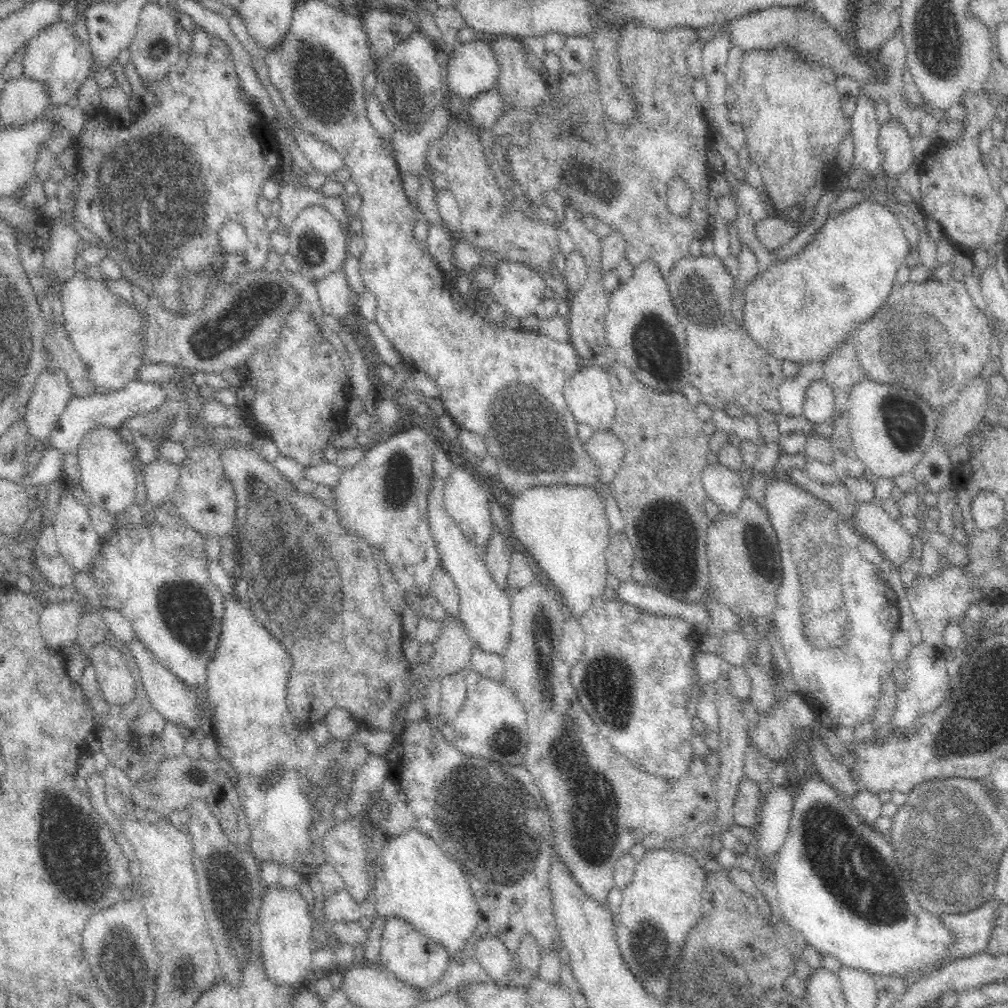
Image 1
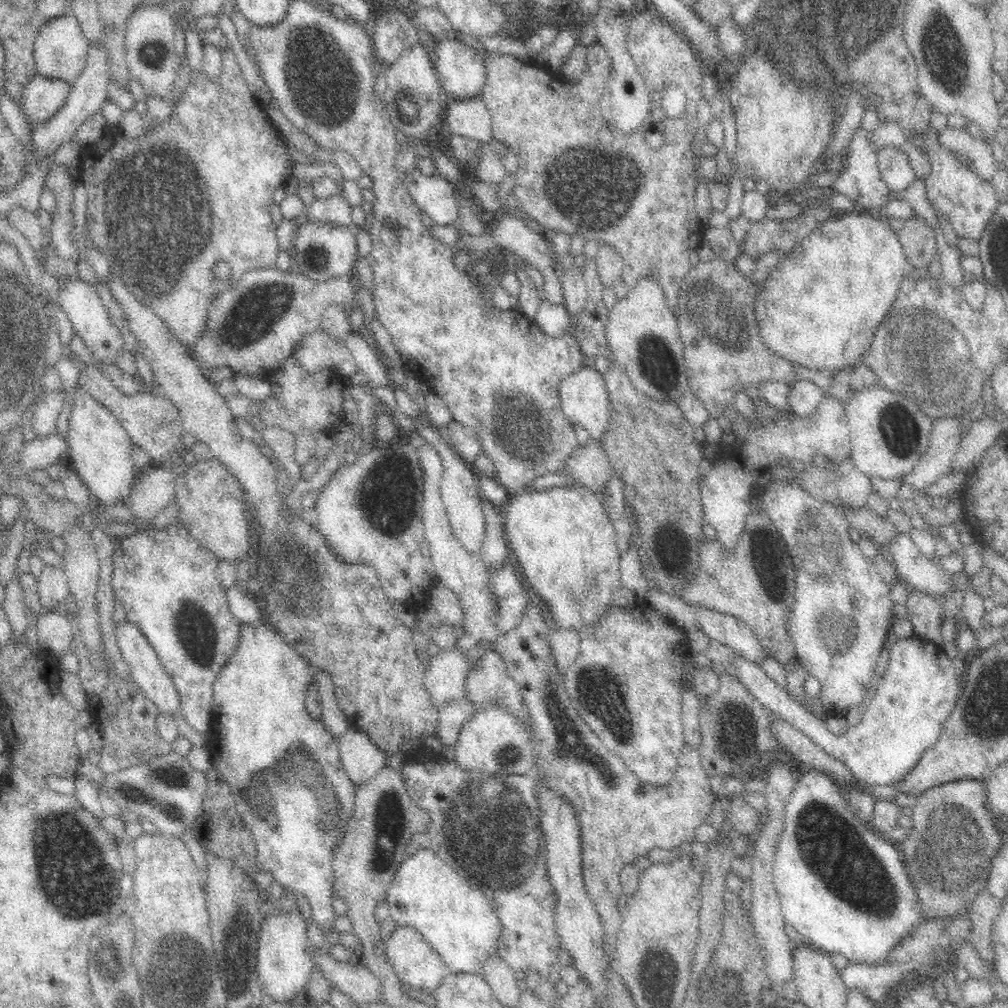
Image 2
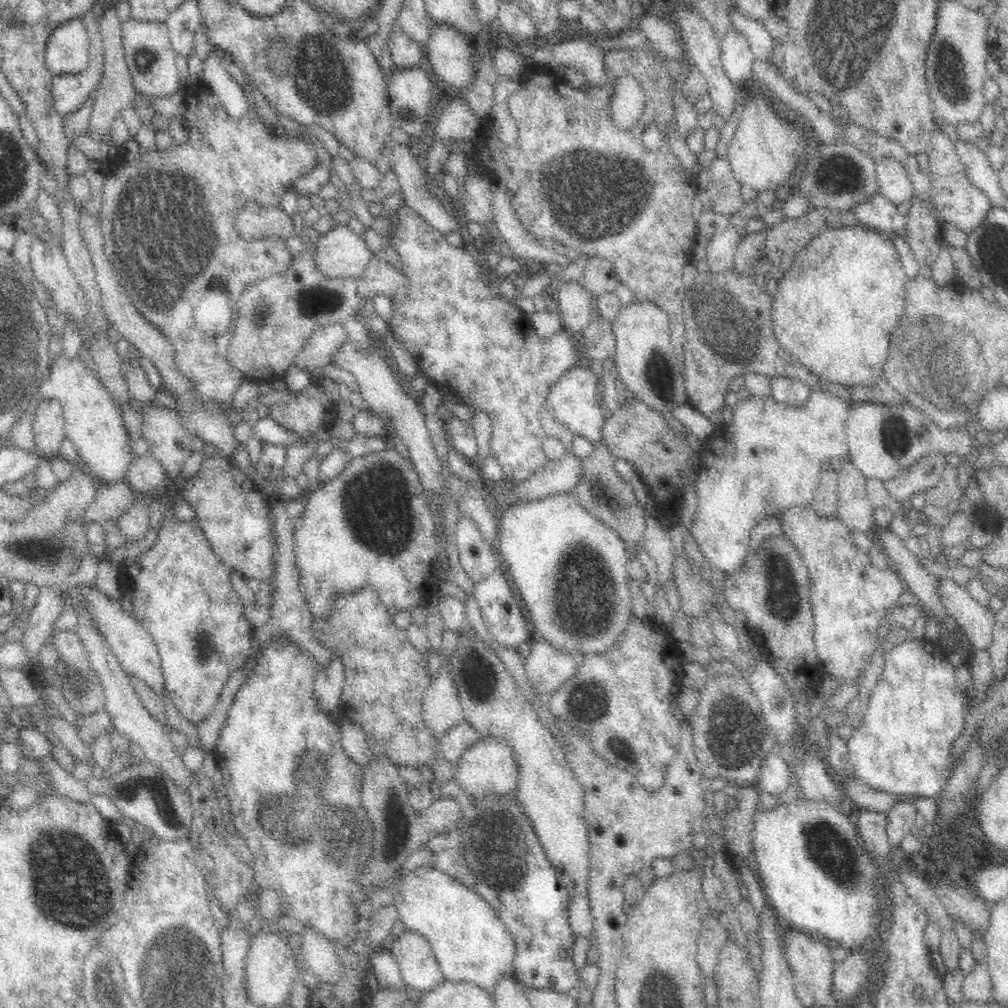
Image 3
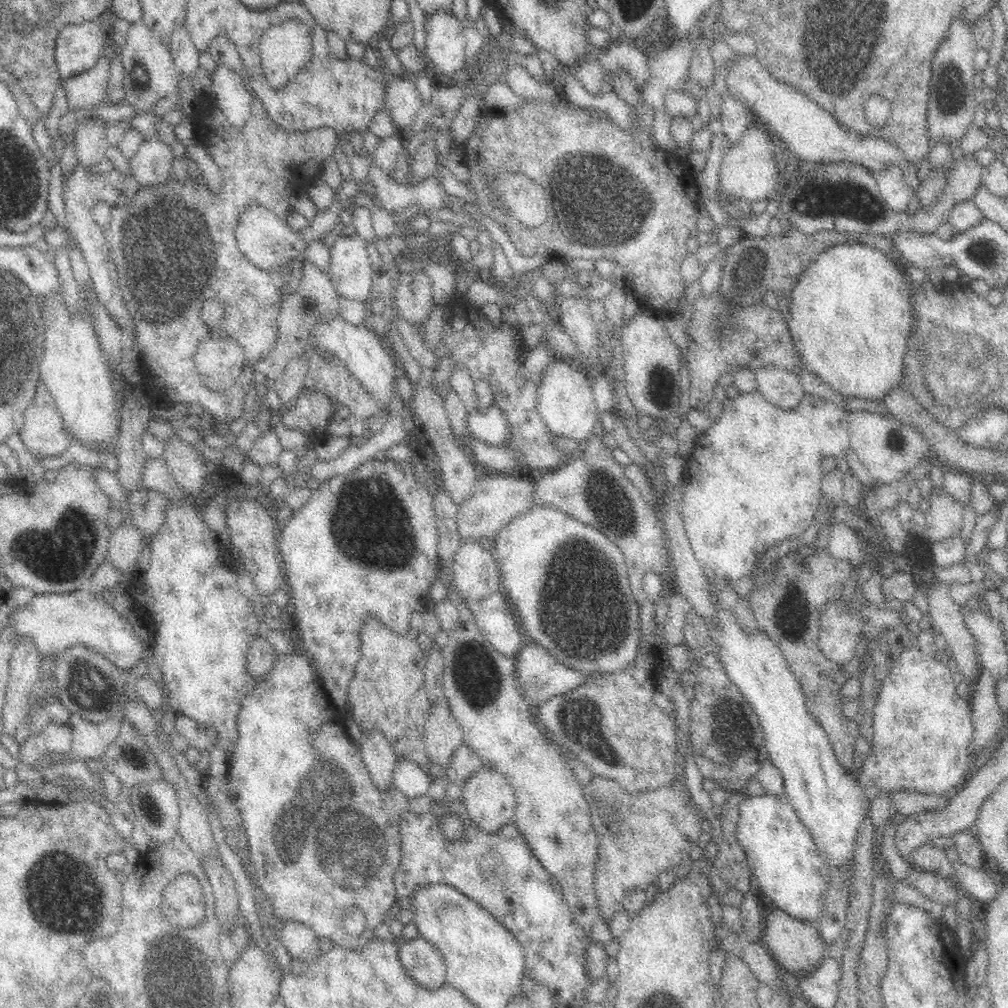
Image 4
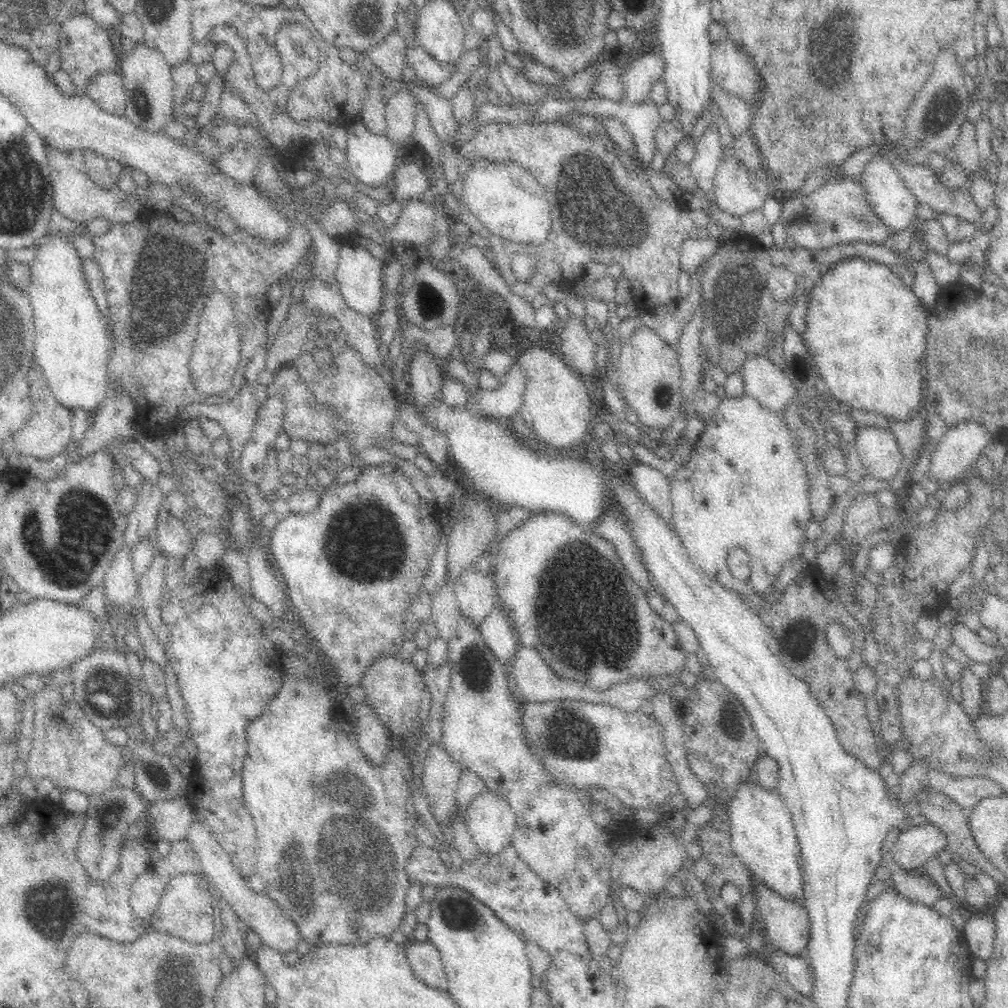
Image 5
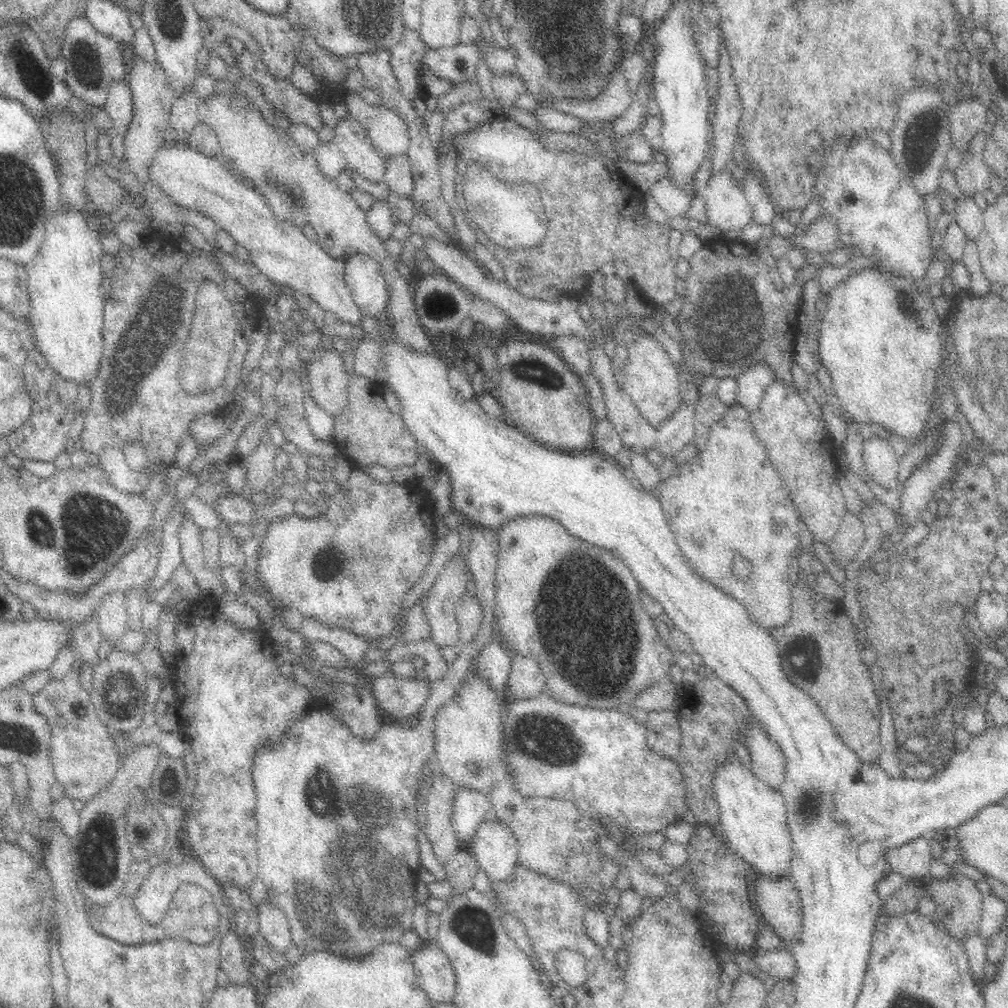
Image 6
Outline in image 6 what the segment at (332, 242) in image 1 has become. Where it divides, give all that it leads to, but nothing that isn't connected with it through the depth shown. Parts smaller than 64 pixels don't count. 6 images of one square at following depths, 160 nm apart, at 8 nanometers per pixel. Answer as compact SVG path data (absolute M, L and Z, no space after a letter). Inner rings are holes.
M363 254L350 255L345 261L345 282L362 315L378 318L389 299L387 282L380 265Z

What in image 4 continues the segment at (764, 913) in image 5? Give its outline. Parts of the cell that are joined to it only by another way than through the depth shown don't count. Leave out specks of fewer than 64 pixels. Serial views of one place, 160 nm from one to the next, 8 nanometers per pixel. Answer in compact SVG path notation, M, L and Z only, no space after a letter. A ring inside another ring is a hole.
M776 906L768 908L766 913L765 929L760 940L764 942L775 962L784 966L791 975L796 972L810 972L810 968L818 964L818 960L825 958L822 956L824 941L813 922L790 916Z

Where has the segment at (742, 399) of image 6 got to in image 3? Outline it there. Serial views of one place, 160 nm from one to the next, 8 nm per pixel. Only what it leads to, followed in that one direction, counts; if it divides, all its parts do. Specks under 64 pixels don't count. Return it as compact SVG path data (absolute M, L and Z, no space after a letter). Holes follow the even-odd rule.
M779 374L770 377L770 394L768 396L785 407L802 406L808 400L811 391L808 385L800 382L797 378Z

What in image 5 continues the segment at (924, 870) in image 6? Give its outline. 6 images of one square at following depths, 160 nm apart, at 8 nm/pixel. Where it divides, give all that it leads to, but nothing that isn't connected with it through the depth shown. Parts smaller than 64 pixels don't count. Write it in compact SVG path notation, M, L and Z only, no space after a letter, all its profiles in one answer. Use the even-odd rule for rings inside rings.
M922 821L902 831L889 851L902 870L921 873L928 859L945 847L944 833L936 825Z

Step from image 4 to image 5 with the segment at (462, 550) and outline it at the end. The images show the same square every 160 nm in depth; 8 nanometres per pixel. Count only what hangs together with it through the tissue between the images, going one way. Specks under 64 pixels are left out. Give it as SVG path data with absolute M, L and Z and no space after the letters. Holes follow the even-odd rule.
M470 567L456 583L455 597L460 616L464 616L481 632L482 622L497 604L495 581L492 574L478 573Z

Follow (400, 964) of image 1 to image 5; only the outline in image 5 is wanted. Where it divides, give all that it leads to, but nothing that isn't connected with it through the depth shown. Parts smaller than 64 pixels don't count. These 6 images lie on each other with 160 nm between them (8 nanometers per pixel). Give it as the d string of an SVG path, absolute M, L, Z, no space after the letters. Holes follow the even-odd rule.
M411 940L406 945L407 959L414 976L430 988L447 992L447 974L440 951L430 941Z

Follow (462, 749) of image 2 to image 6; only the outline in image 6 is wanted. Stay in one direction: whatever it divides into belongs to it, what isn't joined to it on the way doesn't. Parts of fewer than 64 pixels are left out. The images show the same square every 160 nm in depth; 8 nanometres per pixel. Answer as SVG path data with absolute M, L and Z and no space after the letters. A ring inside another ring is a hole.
M503 822L484 823L473 840L478 868L490 883L511 883L518 866L519 844Z

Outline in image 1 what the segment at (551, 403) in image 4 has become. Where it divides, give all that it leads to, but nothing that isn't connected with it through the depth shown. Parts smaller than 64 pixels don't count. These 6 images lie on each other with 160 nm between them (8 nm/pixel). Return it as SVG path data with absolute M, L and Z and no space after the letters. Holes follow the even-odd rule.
M596 364L589 368L581 366L579 371L564 386L563 397L566 406L570 409L577 423L590 426L593 432L610 431L615 412L615 404L606 369L601 369Z

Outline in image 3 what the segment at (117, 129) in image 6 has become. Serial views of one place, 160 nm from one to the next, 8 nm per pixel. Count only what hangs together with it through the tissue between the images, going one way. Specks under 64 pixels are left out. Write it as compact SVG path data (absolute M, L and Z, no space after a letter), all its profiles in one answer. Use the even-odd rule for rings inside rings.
M93 11L81 18L88 29L90 62L86 70L78 74L54 77L52 81L52 98L54 110L59 115L70 115L94 94L103 77L104 57L99 21L94 19Z

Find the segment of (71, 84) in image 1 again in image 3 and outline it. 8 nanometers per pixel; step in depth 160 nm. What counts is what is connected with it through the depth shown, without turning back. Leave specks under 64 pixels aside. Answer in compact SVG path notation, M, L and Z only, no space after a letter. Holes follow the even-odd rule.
M80 18L58 25L50 35L46 52L46 66L56 77L78 74L90 62L89 34Z

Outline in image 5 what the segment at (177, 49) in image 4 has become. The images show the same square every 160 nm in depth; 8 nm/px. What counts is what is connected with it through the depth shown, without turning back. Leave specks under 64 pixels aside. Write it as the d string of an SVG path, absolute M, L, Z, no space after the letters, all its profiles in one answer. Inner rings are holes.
M192 61L183 62L171 68L173 80L172 110L174 125L181 125L183 120L188 118L188 114L183 116L183 106L190 100L192 86L197 83L197 65Z

